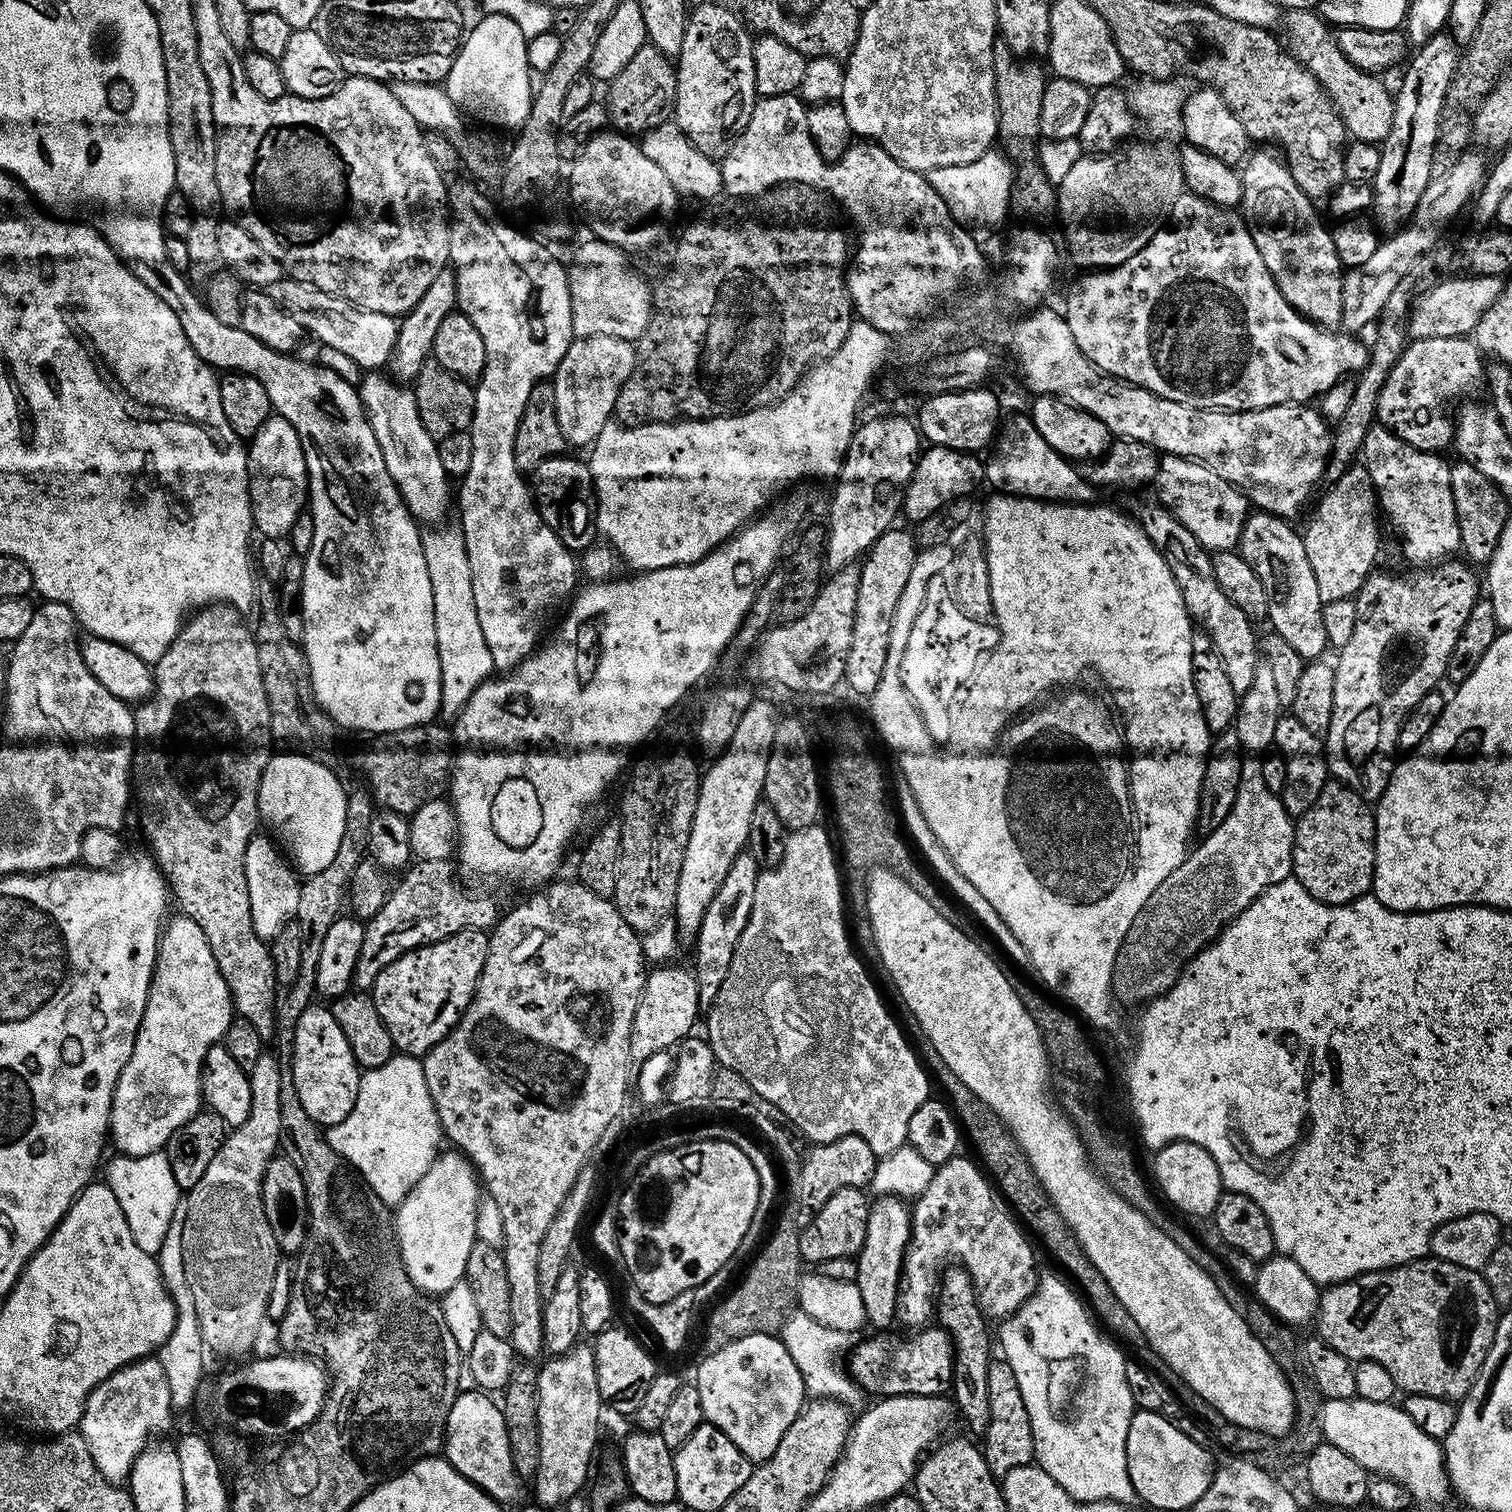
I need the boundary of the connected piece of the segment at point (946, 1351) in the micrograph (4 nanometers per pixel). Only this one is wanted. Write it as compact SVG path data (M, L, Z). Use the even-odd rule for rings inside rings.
M928 1326L915 1334L908 1334L908 1337L900 1336L897 1340L891 1340L888 1334L876 1334L873 1340L858 1345L856 1353L852 1356L850 1376L865 1393L873 1392L876 1398L890 1396L947 1397L952 1391L952 1375L955 1369L955 1349L951 1337L939 1326Z

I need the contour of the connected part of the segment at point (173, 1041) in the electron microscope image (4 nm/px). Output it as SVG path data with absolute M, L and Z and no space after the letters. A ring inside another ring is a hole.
M174 916L162 929L152 989L136 1035L134 1054L122 1070L112 1099L110 1140L116 1143L115 1151L121 1156L149 1156L164 1152L175 1132L201 1114L200 1075L204 1072L204 1055L223 1041L234 1023L232 995L226 986L226 978L222 978L218 970L210 942L206 942L206 934L202 934L202 928L189 916Z

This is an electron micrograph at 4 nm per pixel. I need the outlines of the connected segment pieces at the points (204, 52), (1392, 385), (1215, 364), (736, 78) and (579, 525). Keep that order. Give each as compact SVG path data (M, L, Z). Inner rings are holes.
M214 10L196 12L196 42L200 65L206 76L209 93L212 95L212 123L216 126L216 182L220 191L219 203L225 209L234 206L236 210L226 210L232 218L239 217L245 230L251 233L254 242L277 260L285 271L299 284L309 284L339 300L350 302L354 307L374 314L386 314L404 318L412 312L426 290L437 281L438 276L450 264L450 208L448 205L449 185L444 185L445 173L432 161L424 145L424 137L419 124L402 110L402 104L394 98L391 89L381 81L367 80L364 76L345 79L333 96L321 100L307 100L301 96L285 94L281 100L267 100L258 95L250 86L243 71L238 67L238 56L232 48L226 33L222 30L219 16Z
M1426 338L1425 340L1412 340L1405 347L1400 360L1389 372L1386 384L1377 400L1376 414L1379 423L1392 431L1395 436L1402 438L1410 446L1423 452L1443 453L1443 448L1451 449L1454 444L1454 420L1448 417L1448 407L1455 400L1463 401L1472 398L1486 380L1486 364L1482 353L1471 339L1461 338Z
M1177 195L1171 201L1172 225L1162 229L1160 233L1157 231L1143 250L1116 268L1096 270L1091 274L1081 275L1084 277L1069 290L1066 319L1070 326L1070 334L1074 336L1074 342L1078 342L1078 350L1086 354L1086 358L1093 366L1105 372L1106 375L1113 376L1115 380L1137 384L1140 388L1150 390L1170 402L1178 402L1182 406L1191 408L1210 408L1226 412L1257 412L1263 408L1273 408L1283 404L1307 405L1315 396L1315 400L1323 397L1328 390L1345 378L1363 372L1371 356L1369 345L1366 342L1365 344L1360 342L1360 338L1351 333L1339 333L1338 338L1332 335L1334 333L1327 332L1323 327L1312 323L1292 308L1290 302L1283 297L1281 290L1275 284L1239 211L1220 208L1198 196L1183 195L1180 197Z
M723 3L691 9L676 68L674 122L698 150L716 154L720 147L723 149L724 135L745 115L744 96L751 97L756 90L751 35L745 21Z
M568 454L555 456L538 465L531 477L530 487L534 493L540 517L558 534L558 538L573 554L583 554L598 540L596 526L596 489L592 486L592 469L580 460L571 460Z

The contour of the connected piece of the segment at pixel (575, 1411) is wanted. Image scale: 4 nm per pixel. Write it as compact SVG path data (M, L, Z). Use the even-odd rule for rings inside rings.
M577 1343L566 1354L551 1357L547 1361L549 1364L538 1372L540 1457L534 1483L536 1500L544 1508L556 1508L583 1490L592 1468L596 1439L600 1436L602 1401L598 1390L596 1350L591 1343L584 1343Z

